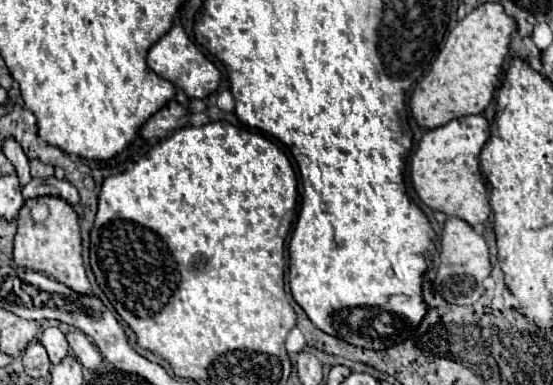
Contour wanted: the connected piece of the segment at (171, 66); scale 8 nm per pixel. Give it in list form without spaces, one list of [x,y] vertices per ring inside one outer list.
[[[175,25],[151,47],[147,63],[159,77],[181,87],[191,99],[195,99],[195,97],[203,99],[203,97],[211,95],[213,91],[217,91],[217,87],[221,83],[221,71],[215,67],[215,63],[211,59],[207,59],[203,55],[201,49],[197,49],[197,45],[189,39],[189,35],[185,33],[185,29],[181,25]]]

